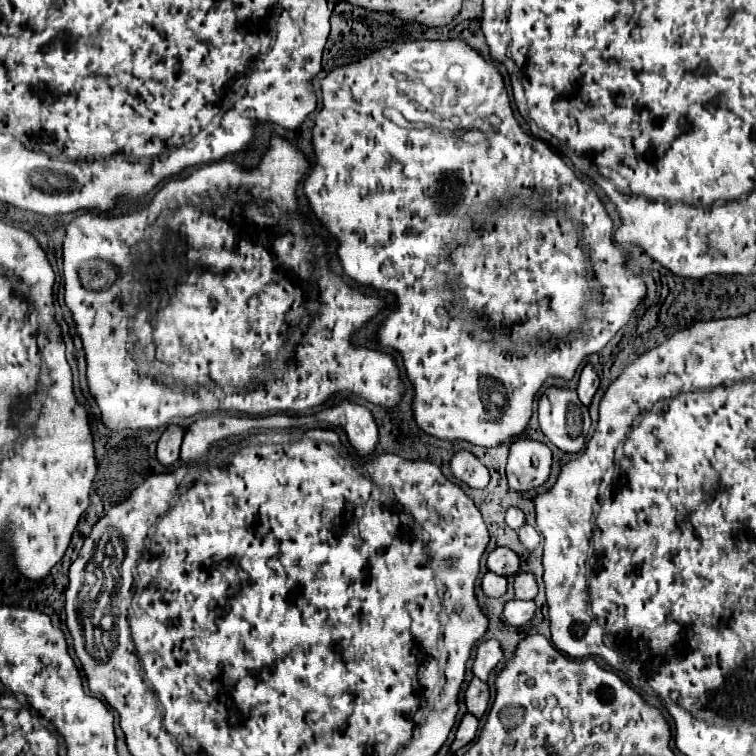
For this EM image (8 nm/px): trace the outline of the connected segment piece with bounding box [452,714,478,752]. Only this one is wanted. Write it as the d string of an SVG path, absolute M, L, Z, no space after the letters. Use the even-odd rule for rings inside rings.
M466 714L466 716L462 718L458 730L456 730L456 738L454 738L454 742L452 742L452 750L456 752L456 750L464 748L466 744L470 744L470 742L474 740L476 732L478 732L478 720L476 720L474 716Z

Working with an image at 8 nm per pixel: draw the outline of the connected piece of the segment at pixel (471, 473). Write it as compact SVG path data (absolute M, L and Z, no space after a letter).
M460 450L454 454L450 462L450 470L458 480L466 482L470 488L486 488L490 482L488 468L474 454L466 450Z

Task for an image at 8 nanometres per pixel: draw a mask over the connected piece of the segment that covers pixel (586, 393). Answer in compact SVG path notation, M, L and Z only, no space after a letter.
M588 364L588 366L582 370L580 382L578 382L578 388L576 388L580 402L582 402L584 406L588 406L596 390L598 390L598 374L596 374L594 368Z

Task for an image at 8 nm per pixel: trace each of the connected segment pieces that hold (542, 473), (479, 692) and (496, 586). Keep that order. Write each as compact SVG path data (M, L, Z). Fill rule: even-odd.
M516 440L510 446L506 476L508 486L516 492L530 492L542 486L550 476L552 452L534 440Z
M472 678L472 682L466 688L466 706L468 706L468 712L474 714L476 718L482 718L482 714L488 710L488 702L490 702L488 684L478 680L478 678Z
M486 572L482 578L482 590L488 598L502 598L506 594L506 578L494 572Z

